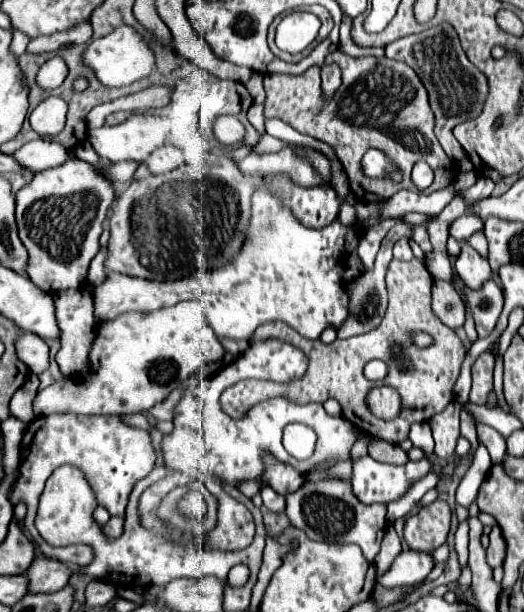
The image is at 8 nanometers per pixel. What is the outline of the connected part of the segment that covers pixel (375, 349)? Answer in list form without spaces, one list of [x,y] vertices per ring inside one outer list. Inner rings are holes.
[[[393,259],[387,269],[387,289],[389,289],[389,307],[381,321],[381,325],[369,333],[351,337],[351,339],[335,339],[333,343],[325,345],[321,339],[307,339],[299,335],[295,329],[291,329],[285,323],[269,323],[255,331],[255,337],[281,337],[283,341],[289,341],[291,345],[297,345],[307,353],[309,357],[309,369],[301,381],[295,381],[293,385],[277,385],[271,381],[239,381],[237,385],[229,387],[221,395],[221,407],[227,415],[233,419],[243,417],[253,403],[263,401],[265,397],[285,393],[287,397],[293,397],[293,401],[309,403],[309,401],[327,401],[329,397],[337,399],[343,407],[343,417],[353,423],[359,431],[365,431],[369,435],[381,437],[389,443],[401,443],[409,435],[409,427],[415,421],[429,421],[433,415],[441,413],[449,403],[453,403],[453,387],[459,379],[461,365],[465,361],[467,349],[463,347],[461,339],[455,335],[453,329],[441,325],[429,313],[429,297],[431,297],[431,285],[433,277],[427,271],[425,263],[419,259],[411,261],[397,261]],[[415,333],[427,333],[433,337],[433,343],[429,347],[417,347],[413,343]],[[381,359],[387,363],[389,371],[383,381],[367,381],[363,377],[365,363]],[[375,385],[391,385],[399,391],[403,409],[401,415],[393,421],[379,421],[371,415],[371,411],[365,405],[365,395]]]

